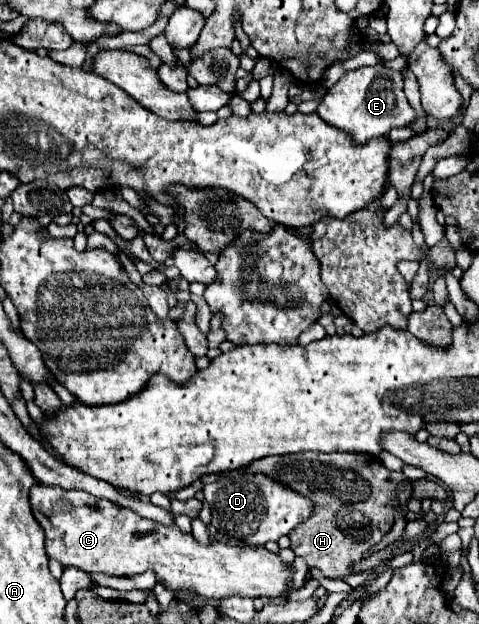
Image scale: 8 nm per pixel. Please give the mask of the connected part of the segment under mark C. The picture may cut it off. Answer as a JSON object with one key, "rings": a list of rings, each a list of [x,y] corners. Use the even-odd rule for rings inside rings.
{"rings":[[[32,486],[30,506],[34,518],[46,534],[46,554],[64,568],[74,566],[86,572],[102,572],[118,578],[132,578],[146,570],[156,574],[156,582],[178,592],[196,592],[208,600],[240,594],[246,598],[262,598],[266,602],[282,602],[288,598],[286,582],[292,566],[284,564],[278,554],[266,548],[232,546],[224,542],[200,544],[192,534],[184,534],[176,524],[164,526],[122,508],[110,500],[96,498],[80,490],[64,490],[56,486]]]}

